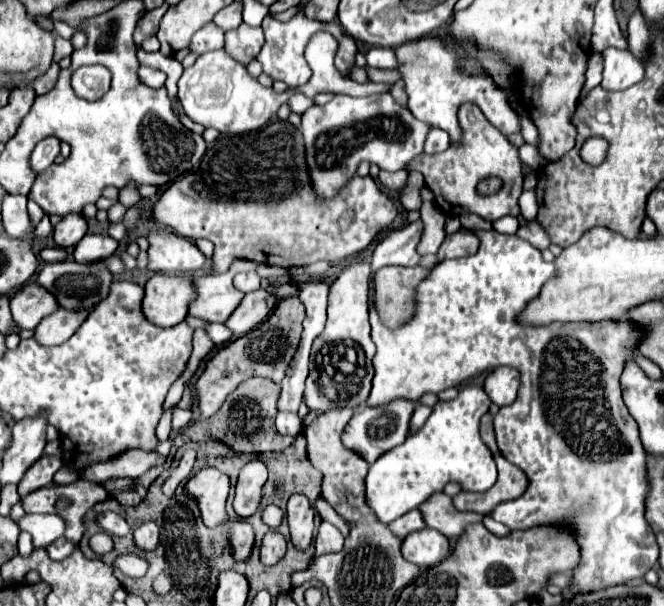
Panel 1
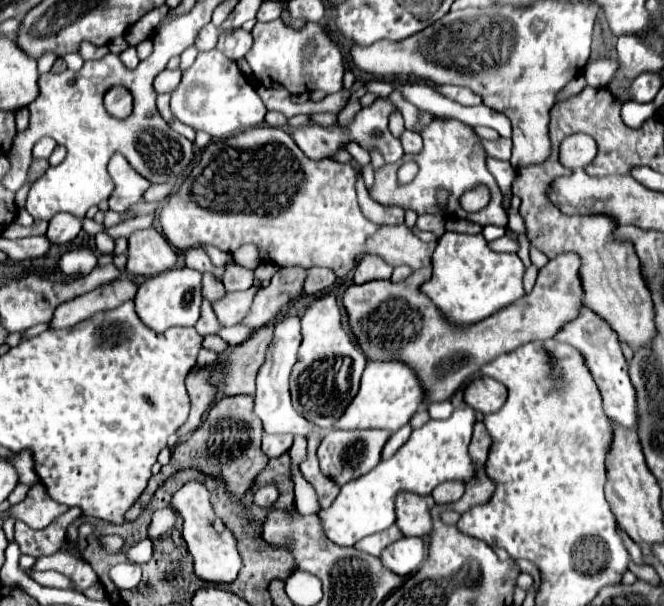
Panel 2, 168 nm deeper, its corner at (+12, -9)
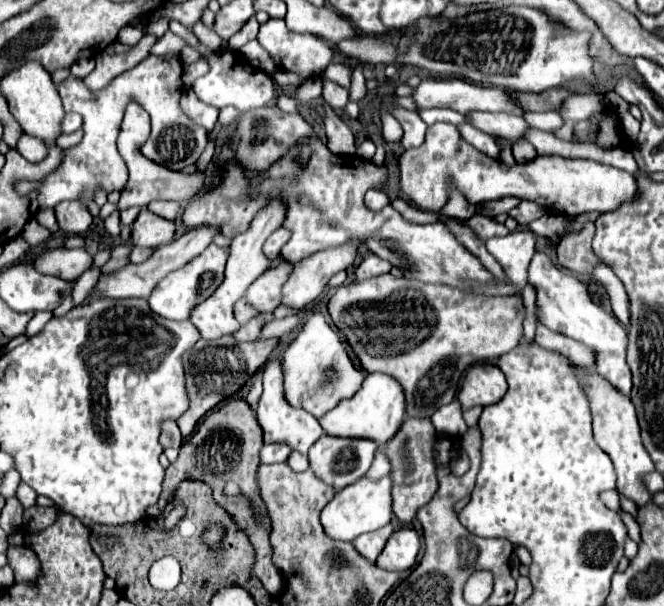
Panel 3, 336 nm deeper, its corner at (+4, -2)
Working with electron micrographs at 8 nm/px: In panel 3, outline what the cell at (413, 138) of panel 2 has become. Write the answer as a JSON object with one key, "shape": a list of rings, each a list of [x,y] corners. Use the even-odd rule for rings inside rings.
{"shape":[[[390,109],[390,113],[398,121],[402,121],[402,127],[404,127],[402,147],[404,149],[420,147],[420,143],[424,143],[424,135],[426,135],[426,123],[420,119],[420,115],[416,111],[408,111],[408,109]]]}

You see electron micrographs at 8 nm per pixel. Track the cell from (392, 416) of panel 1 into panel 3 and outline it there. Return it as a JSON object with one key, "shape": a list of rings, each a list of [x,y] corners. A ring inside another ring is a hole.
{"shape":[[[322,435],[314,447],[310,447],[308,455],[310,455],[310,467],[312,471],[316,471],[316,475],[320,475],[320,479],[324,479],[324,483],[332,485],[334,489],[344,489],[346,485],[358,481],[360,477],[364,477],[374,461],[374,453],[376,453],[376,443],[370,439],[346,439],[346,437],[332,437],[332,435]]]}

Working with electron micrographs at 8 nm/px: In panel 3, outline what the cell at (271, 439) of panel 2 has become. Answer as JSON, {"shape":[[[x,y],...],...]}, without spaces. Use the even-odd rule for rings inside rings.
{"shape":[[[270,443],[264,445],[260,451],[260,459],[262,463],[282,463],[288,459],[288,455],[292,453],[292,449],[284,443]]]}

